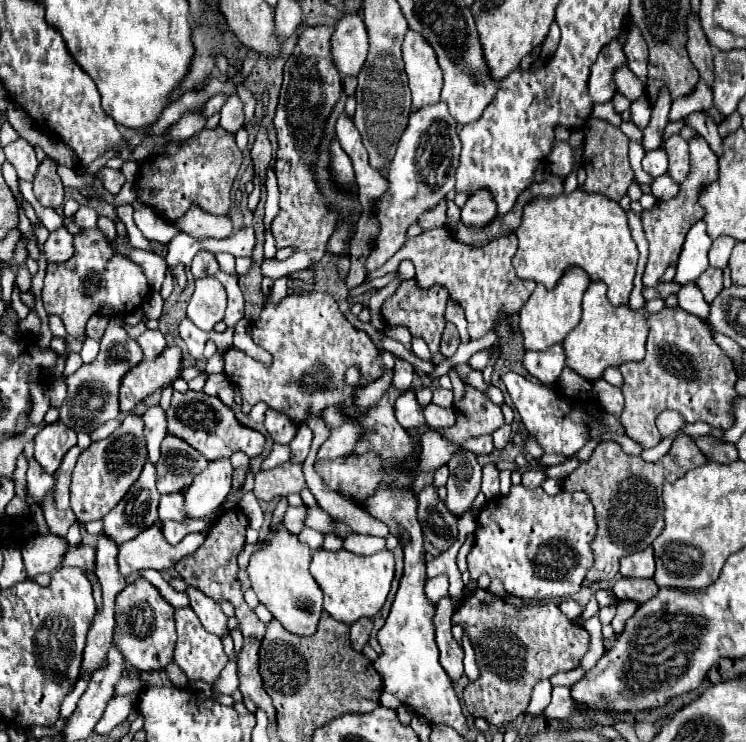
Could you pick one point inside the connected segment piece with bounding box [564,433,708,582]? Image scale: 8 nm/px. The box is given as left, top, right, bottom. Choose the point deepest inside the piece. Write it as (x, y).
(626, 491)

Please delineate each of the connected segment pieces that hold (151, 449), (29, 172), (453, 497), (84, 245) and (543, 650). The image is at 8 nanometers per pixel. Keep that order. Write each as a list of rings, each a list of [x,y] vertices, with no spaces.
[[[150,406],[144,412],[142,420],[144,420],[144,436],[146,436],[146,442],[148,442],[148,456],[150,456],[152,462],[156,462],[158,456],[160,456],[160,442],[168,434],[164,410],[160,406]]]
[[[18,138],[16,142],[4,146],[4,154],[6,154],[6,160],[16,168],[20,180],[32,180],[38,160],[36,160],[34,146],[30,142],[26,142],[24,138]]]
[[[458,450],[452,454],[448,468],[450,468],[450,478],[446,484],[448,496],[444,502],[452,514],[460,516],[470,508],[472,500],[480,492],[482,466],[478,464],[474,452]]]
[[[84,228],[80,234],[74,234],[76,254],[60,268],[46,268],[42,302],[48,314],[62,318],[66,332],[70,336],[82,336],[84,324],[92,314],[130,314],[142,300],[150,294],[150,284],[144,270],[122,256],[108,242],[106,234],[98,228]]]
[[[482,588],[460,600],[452,624],[460,624],[466,630],[480,668],[478,680],[464,688],[464,704],[474,718],[486,718],[494,726],[506,726],[524,714],[532,688],[560,670],[578,668],[590,648],[586,628],[568,620],[556,604],[550,602],[518,610]]]

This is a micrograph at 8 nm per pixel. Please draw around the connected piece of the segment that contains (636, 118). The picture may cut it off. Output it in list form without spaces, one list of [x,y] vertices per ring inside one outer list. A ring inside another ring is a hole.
[[[642,96],[642,98],[638,98],[638,100],[632,102],[630,110],[632,110],[632,122],[640,130],[644,130],[648,126],[648,120],[650,120],[650,110],[652,110],[650,108],[650,100],[646,96]]]

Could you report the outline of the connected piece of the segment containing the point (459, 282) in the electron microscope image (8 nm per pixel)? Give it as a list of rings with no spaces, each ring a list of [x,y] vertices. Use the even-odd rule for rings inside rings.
[[[446,226],[422,232],[416,238],[410,238],[396,256],[392,256],[384,266],[368,275],[366,282],[396,272],[398,264],[410,258],[416,266],[416,280],[424,288],[440,284],[450,292],[450,298],[464,308],[468,320],[468,332],[472,340],[484,338],[488,332],[496,332],[498,340],[510,342],[514,336],[510,318],[520,312],[522,304],[530,298],[536,288],[532,280],[520,280],[512,268],[512,256],[517,251],[518,240],[515,233],[494,238],[484,246],[470,246],[452,236]]]

